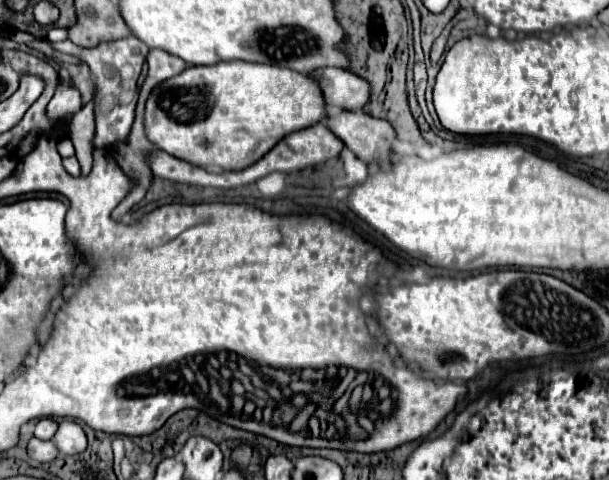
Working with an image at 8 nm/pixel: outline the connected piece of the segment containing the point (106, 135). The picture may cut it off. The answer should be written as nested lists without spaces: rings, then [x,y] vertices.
[[[124,37],[118,41],[108,41],[108,43],[100,43],[98,47],[86,49],[80,45],[74,45],[70,39],[58,43],[50,43],[45,39],[53,49],[60,51],[60,53],[68,53],[74,55],[78,59],[82,59],[84,63],[88,63],[90,71],[94,77],[98,77],[98,85],[96,85],[96,137],[94,137],[94,145],[96,147],[108,147],[116,141],[122,141],[128,137],[130,127],[134,123],[134,107],[138,101],[138,75],[140,69],[146,61],[148,55],[148,47],[144,41],[136,39],[136,37]]]

